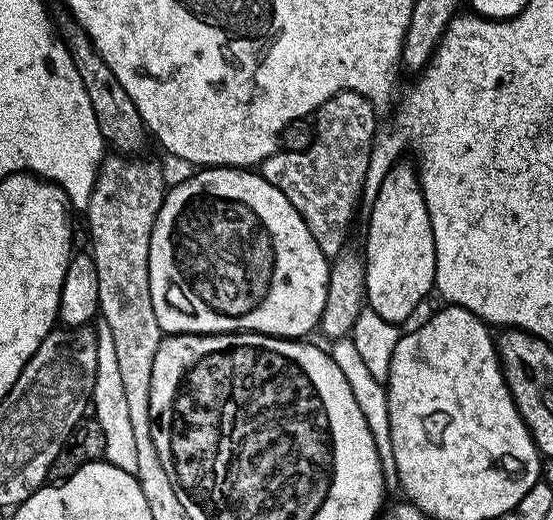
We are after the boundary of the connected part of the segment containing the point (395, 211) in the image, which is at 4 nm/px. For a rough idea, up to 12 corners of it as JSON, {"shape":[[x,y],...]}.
{"shape":[[377,186],[366,301],[399,327],[435,292],[424,195]]}

